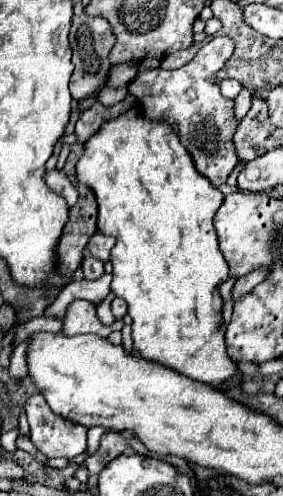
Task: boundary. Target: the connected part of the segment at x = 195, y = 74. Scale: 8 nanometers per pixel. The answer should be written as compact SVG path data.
M216 36L186 66L178 70L140 70L128 86L128 94L138 100L148 118L168 120L178 130L182 144L192 154L198 172L204 174L212 186L224 184L238 164L232 144L232 136L238 126L234 102L224 98L216 84L216 74L224 68L232 52L234 42L230 42L226 36Z

